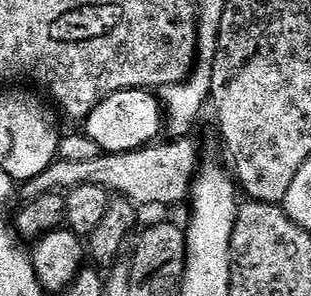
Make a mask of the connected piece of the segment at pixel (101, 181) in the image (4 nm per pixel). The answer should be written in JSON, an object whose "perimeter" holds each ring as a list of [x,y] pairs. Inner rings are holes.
{"perimeter":[[[191,137],[167,139],[164,140],[164,142],[164,145],[152,143],[143,146],[142,149],[134,149],[133,151],[125,151],[124,153],[100,152],[97,159],[88,159],[88,161],[82,163],[69,163],[68,161],[56,159],[50,167],[45,171],[41,171],[41,175],[29,179],[22,186],[25,195],[24,198],[26,198],[27,201],[32,201],[33,199],[37,199],[37,195],[63,193],[73,187],[92,185],[93,187],[106,189],[107,192],[112,195],[125,197],[128,201],[132,201],[137,207],[143,207],[143,205],[175,205],[178,201],[186,202],[188,198],[190,198],[195,175],[201,168],[199,149],[194,145],[194,140],[192,140]]]}

